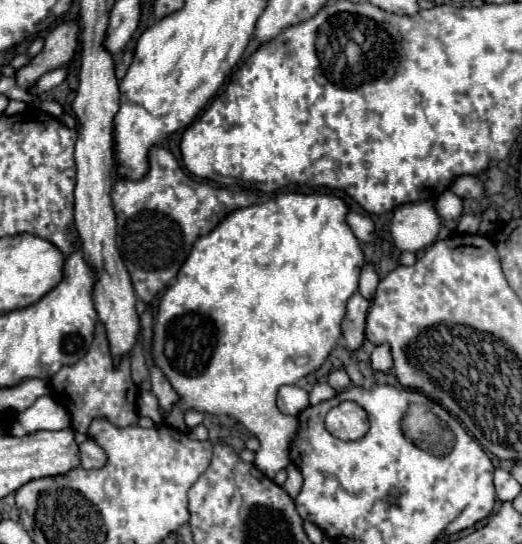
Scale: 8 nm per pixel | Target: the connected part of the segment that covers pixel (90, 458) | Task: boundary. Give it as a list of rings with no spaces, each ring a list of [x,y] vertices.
[[[87,440],[81,444],[81,468],[85,470],[103,468],[105,464],[107,464],[105,450],[95,440]]]

